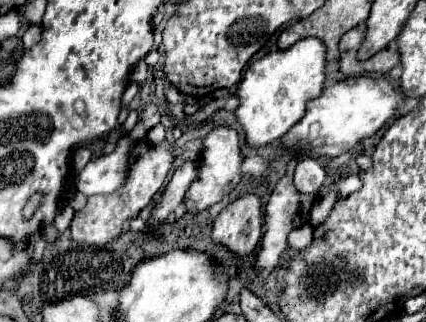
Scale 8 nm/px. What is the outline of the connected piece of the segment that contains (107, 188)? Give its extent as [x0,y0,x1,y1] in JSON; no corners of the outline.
[75,138,133,196]

